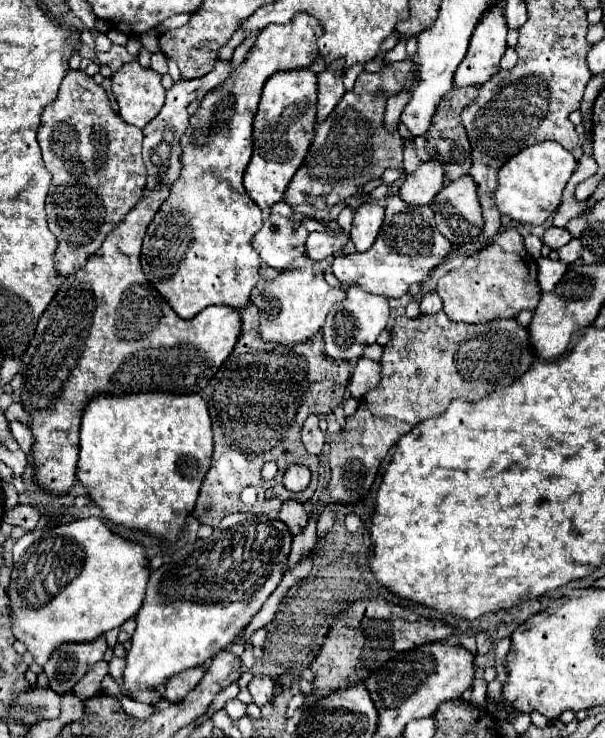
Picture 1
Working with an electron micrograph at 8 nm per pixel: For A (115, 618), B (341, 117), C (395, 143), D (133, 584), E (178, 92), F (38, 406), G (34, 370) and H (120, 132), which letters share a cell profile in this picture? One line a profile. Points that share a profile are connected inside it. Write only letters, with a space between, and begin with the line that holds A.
A D
B C
E
F G
H

